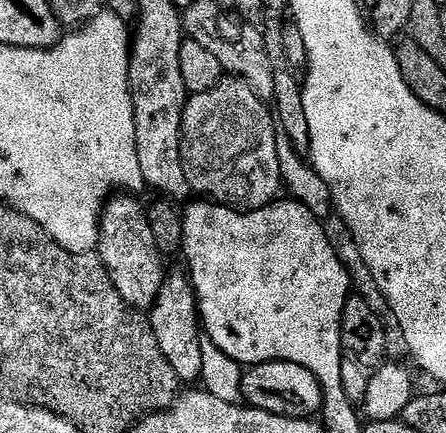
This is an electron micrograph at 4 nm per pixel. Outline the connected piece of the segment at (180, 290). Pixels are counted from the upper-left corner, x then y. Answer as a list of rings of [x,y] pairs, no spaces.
[[[166,275],[159,290],[159,298],[155,298],[147,315],[151,330],[155,330],[155,342],[159,342],[163,358],[171,362],[171,370],[175,370],[178,381],[185,386],[196,385],[203,374],[203,325],[197,307],[197,292],[193,289],[193,282],[188,275]]]

